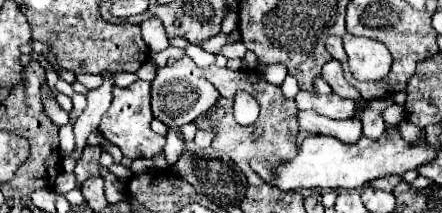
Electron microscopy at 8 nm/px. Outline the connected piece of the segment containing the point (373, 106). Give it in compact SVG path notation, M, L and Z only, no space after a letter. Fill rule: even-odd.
M390 97L384 99L372 99L366 101L362 113L360 113L360 121L362 121L362 131L368 137L380 137L386 129L386 123L382 119L382 113L386 107L390 107L394 101Z

